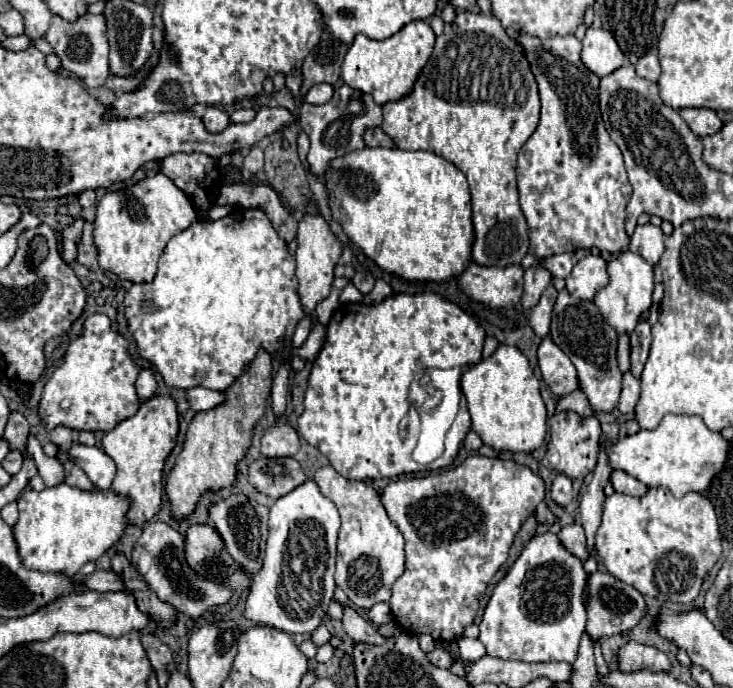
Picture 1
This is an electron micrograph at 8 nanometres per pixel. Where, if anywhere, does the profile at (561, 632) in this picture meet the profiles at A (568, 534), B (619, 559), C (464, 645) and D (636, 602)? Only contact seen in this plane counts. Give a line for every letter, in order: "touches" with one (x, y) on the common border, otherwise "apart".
A: touches (567, 549)
B: apart
C: touches (482, 645)
D: touches (585, 604)

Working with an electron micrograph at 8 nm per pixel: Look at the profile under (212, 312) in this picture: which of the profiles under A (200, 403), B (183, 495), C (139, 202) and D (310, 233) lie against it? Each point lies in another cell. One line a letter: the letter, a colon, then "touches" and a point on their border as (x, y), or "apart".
A: touches (206, 387)
B: touches (250, 364)
C: touches (162, 254)
D: touches (297, 285)

